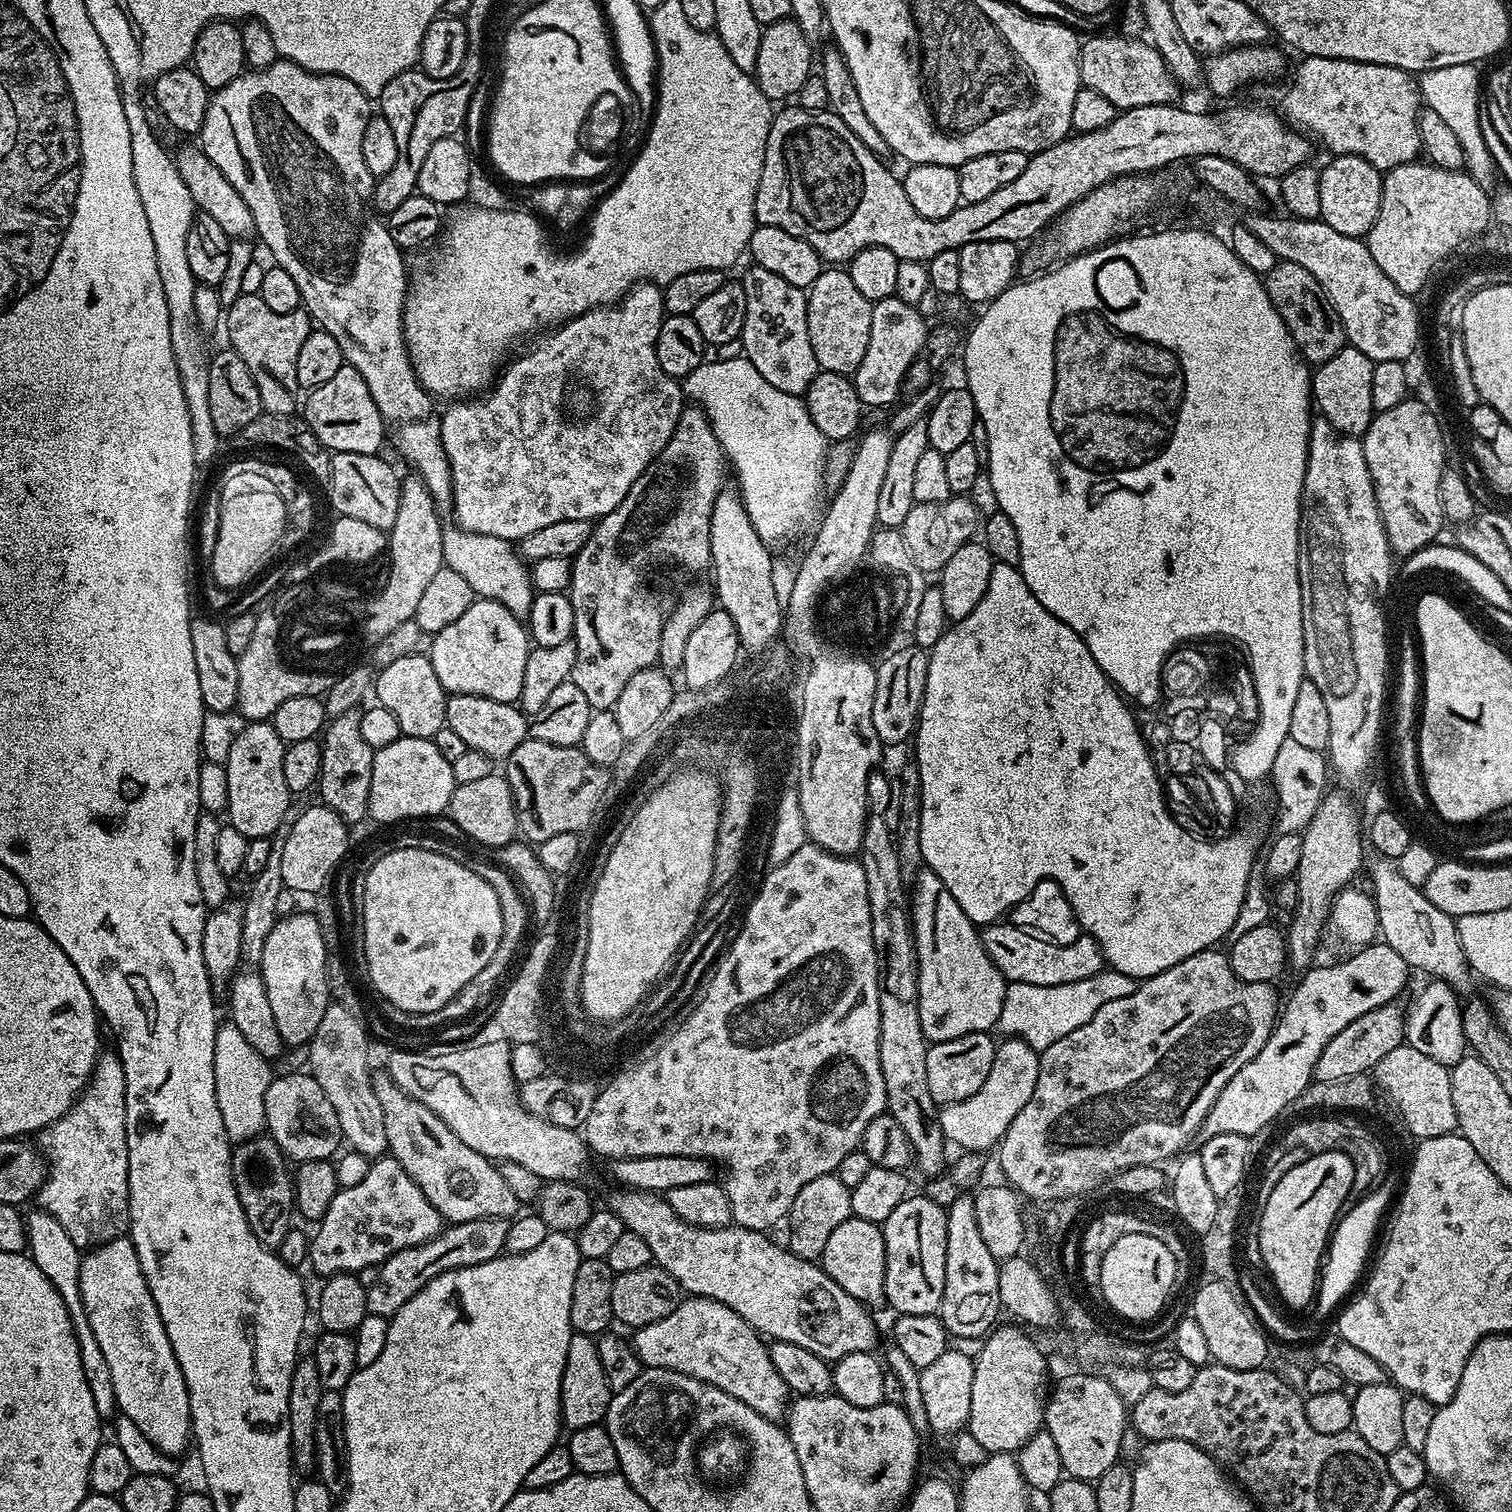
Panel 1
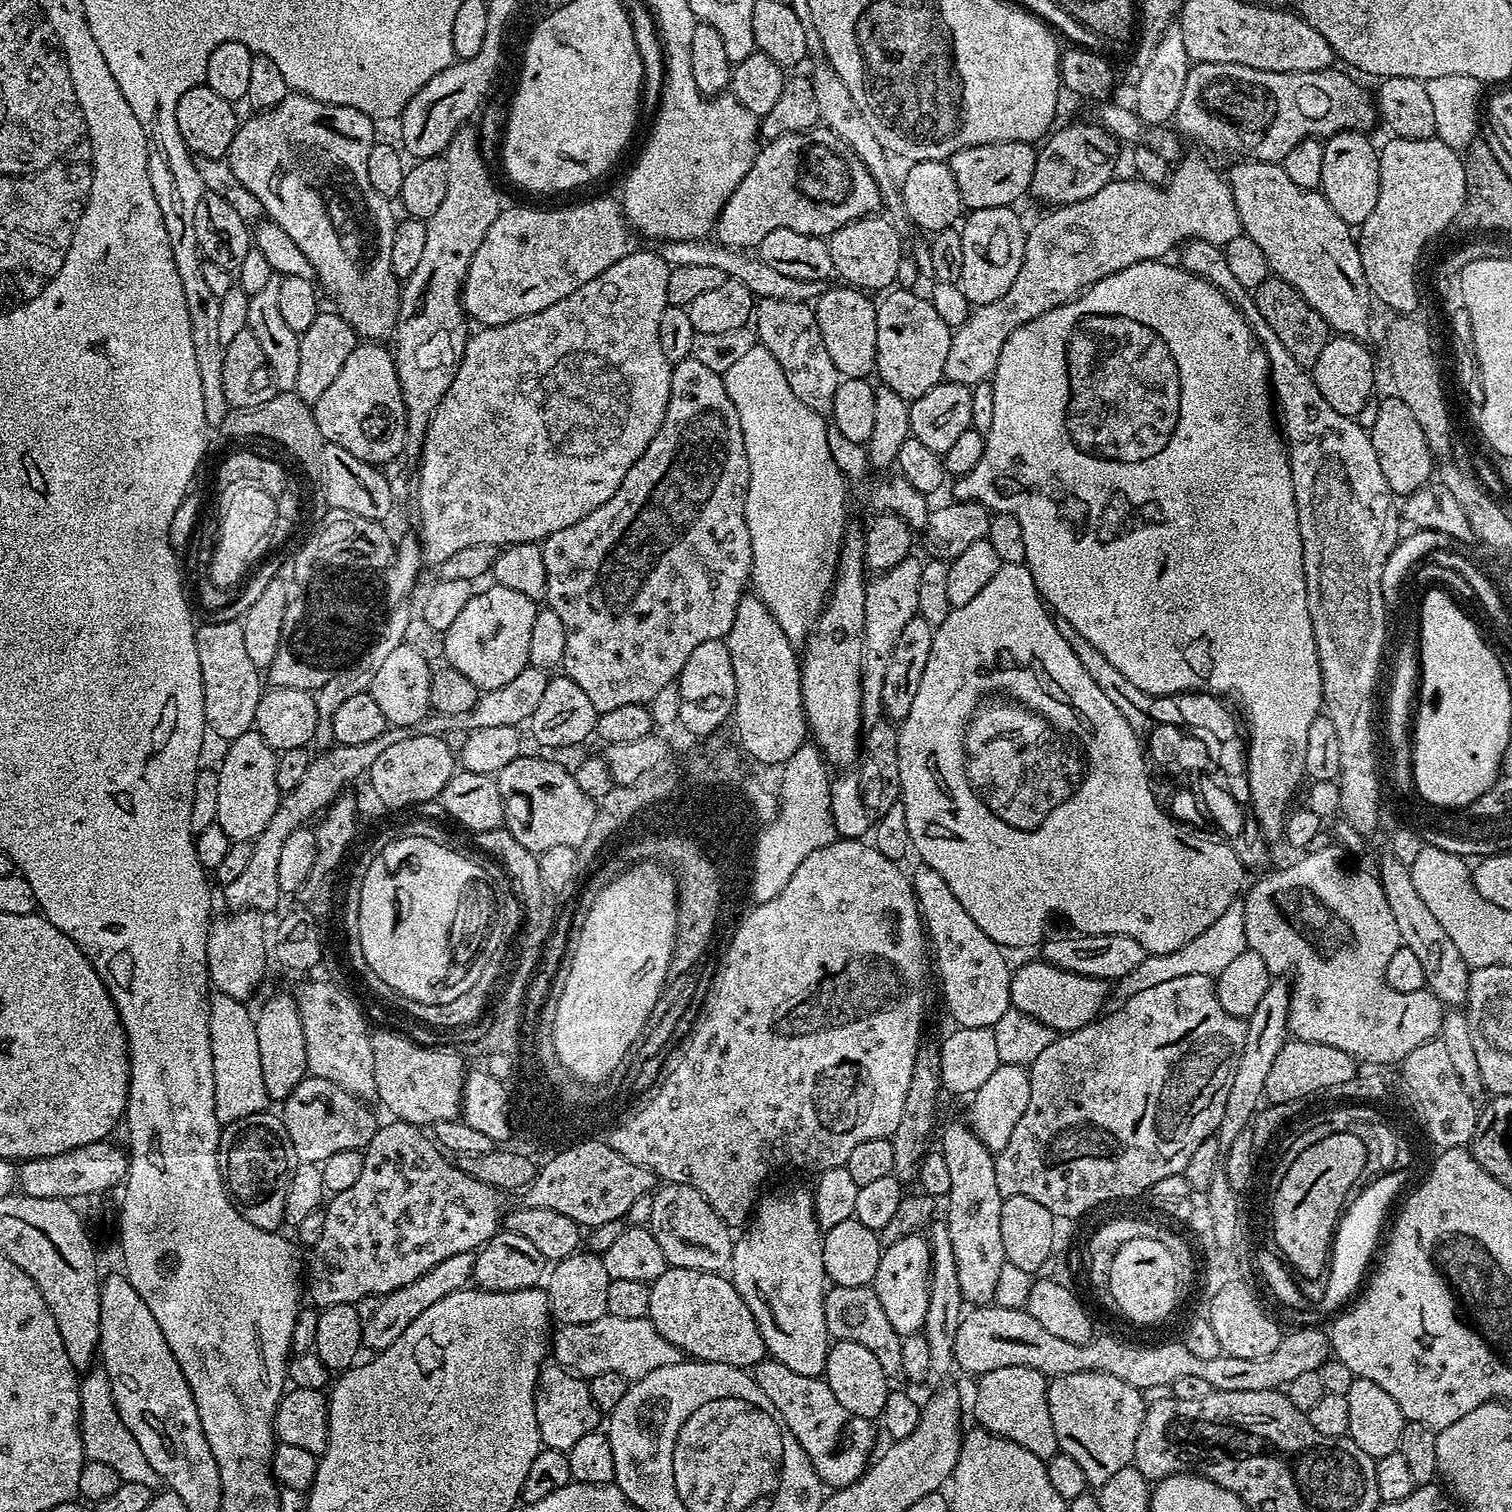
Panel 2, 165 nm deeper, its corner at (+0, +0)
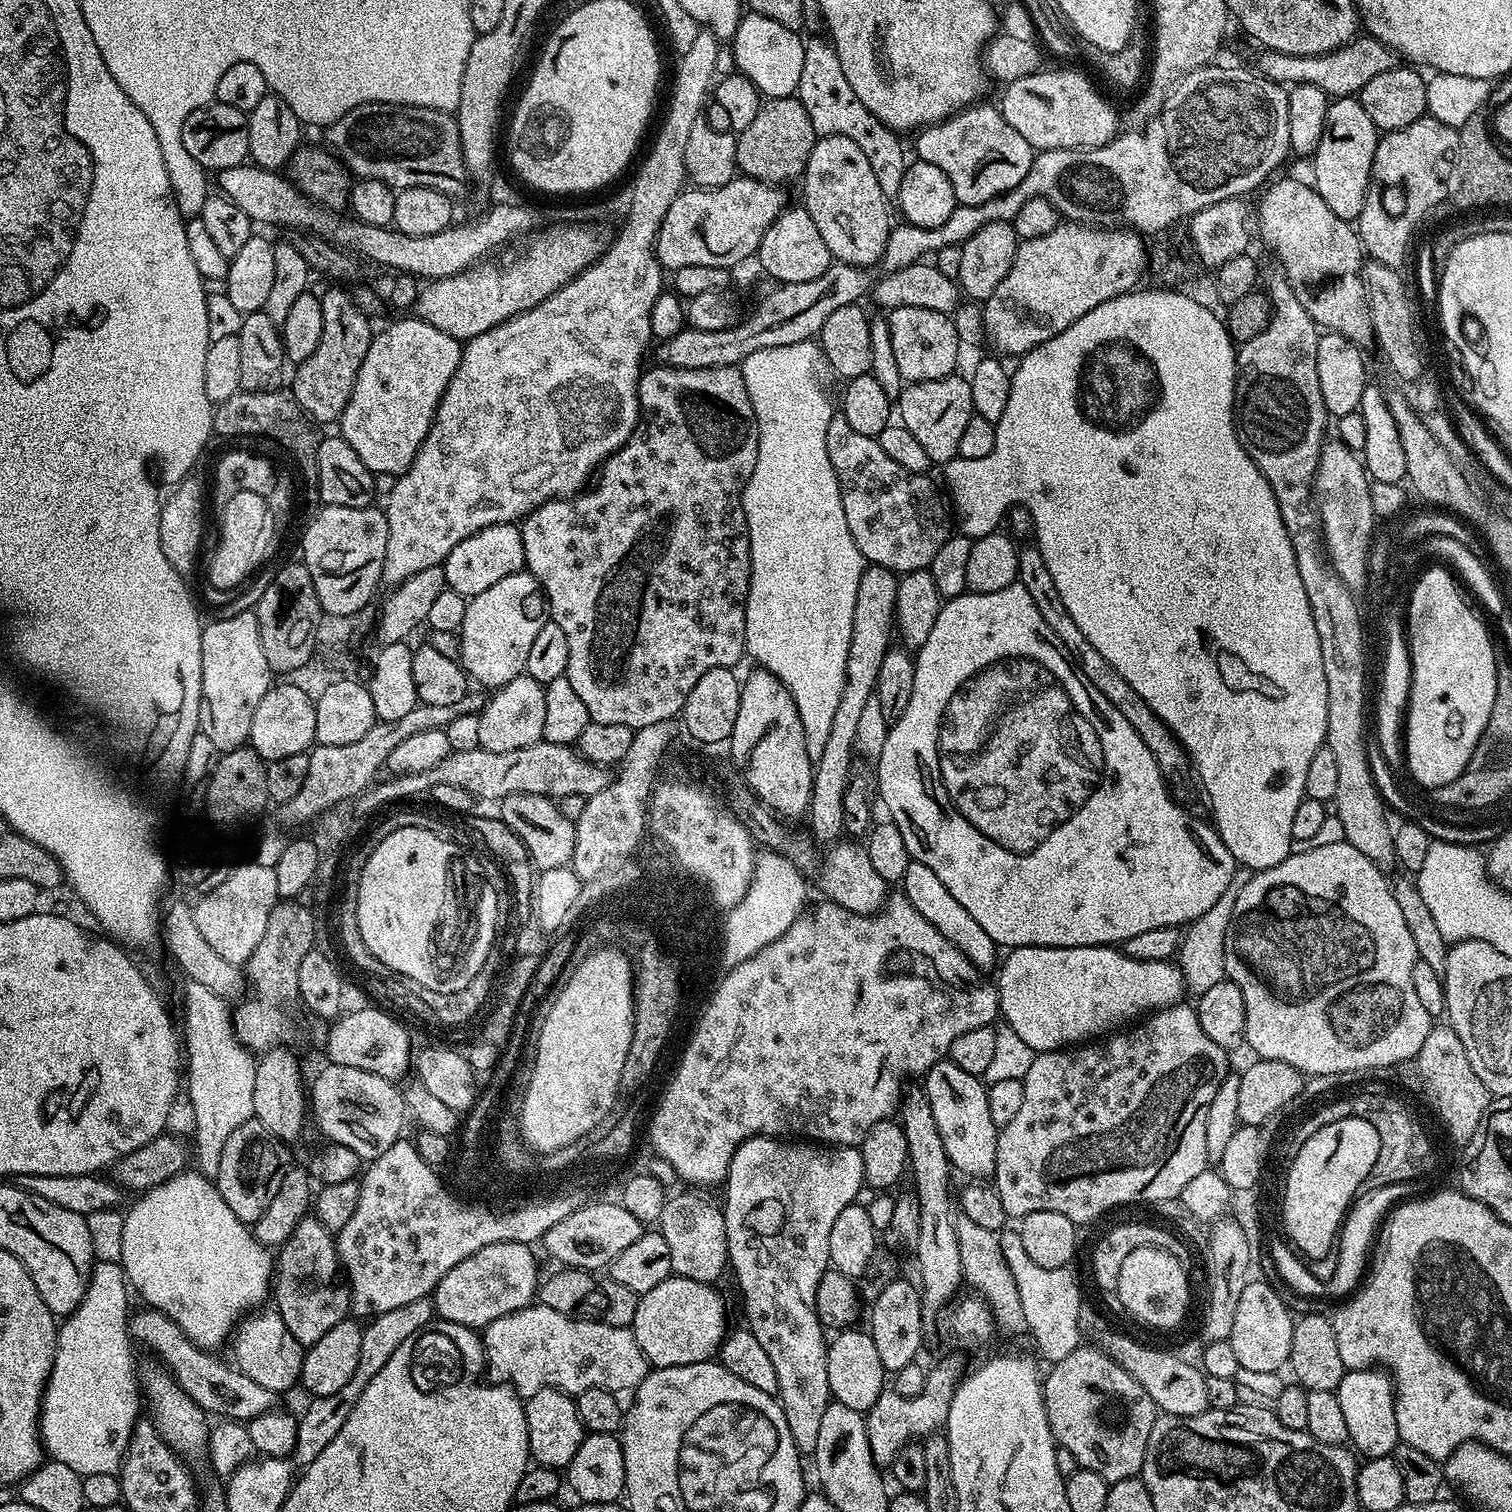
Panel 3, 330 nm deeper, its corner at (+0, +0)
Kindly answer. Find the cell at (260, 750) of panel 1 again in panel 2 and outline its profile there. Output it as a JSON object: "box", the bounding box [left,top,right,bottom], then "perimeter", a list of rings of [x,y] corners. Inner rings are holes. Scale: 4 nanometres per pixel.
{"box":[216,732,280,841],"perimeter":[[[255,732],[242,734],[227,745],[224,761],[218,764],[218,814],[216,823],[226,830],[229,841],[256,841],[266,830],[266,822],[274,818],[274,810],[280,805],[276,769],[277,753]]]}

